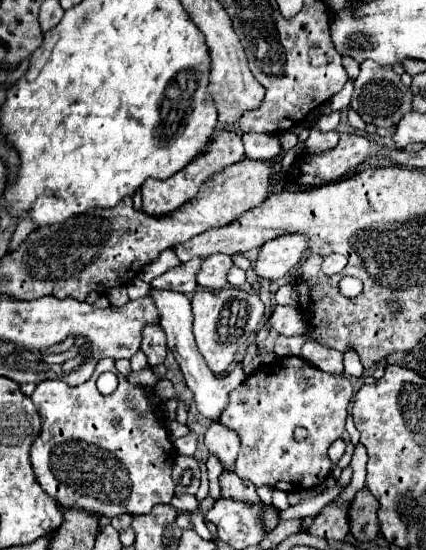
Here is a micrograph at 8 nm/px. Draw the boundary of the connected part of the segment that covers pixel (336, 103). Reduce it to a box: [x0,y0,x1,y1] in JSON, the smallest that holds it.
[325,79,355,113]

